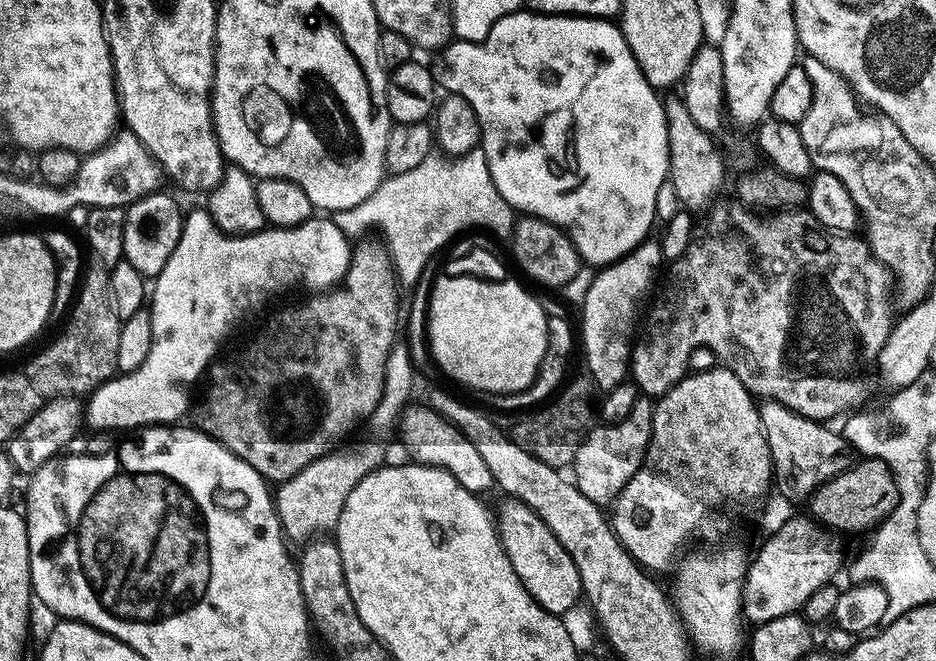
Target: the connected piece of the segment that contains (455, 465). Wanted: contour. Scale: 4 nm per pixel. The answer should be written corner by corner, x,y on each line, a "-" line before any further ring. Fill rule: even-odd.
409,407
399,421
399,428
404,435
404,444
412,455
409,457
415,463
427,464
429,468
445,468
461,486
477,494
484,494
487,488
493,487
490,469
486,466
486,462
482,462
478,450
474,450
474,446
466,442
464,435
453,424
444,417
436,415
431,408

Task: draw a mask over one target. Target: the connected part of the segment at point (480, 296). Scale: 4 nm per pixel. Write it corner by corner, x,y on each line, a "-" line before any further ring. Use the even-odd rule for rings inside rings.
451,274
435,281
432,286
432,296
428,299
428,342
432,350
432,359
437,369
441,368
452,380
465,384
468,388
477,388
480,394
493,392
520,392
529,388
540,369
542,358
546,354
548,345
548,316
544,308
519,284
516,280
505,278
503,280
480,280
477,276
467,274

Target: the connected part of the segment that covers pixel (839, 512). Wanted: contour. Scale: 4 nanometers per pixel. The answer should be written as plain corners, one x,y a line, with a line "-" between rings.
860,458
852,467
838,474
833,480
827,480
821,488
812,493
810,516
817,524
833,533
864,531
867,533
881,524
896,509
899,501
896,480
885,460

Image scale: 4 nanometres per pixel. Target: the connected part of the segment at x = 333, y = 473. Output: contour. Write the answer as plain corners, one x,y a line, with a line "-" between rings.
380,452
334,453
322,455
314,462
310,462
302,470
298,470
298,474
283,481
277,487
280,489
275,489
276,517
280,519
280,527
289,541
304,542
317,534
327,533
324,532
327,528
328,531
335,529
342,514
342,506
346,506
350,490
354,490
354,486
358,486
362,478
366,478
385,463

